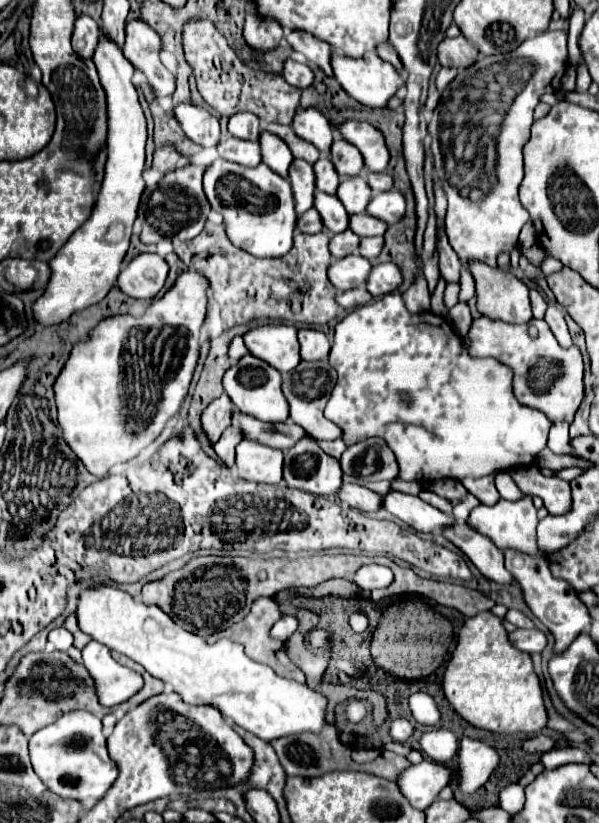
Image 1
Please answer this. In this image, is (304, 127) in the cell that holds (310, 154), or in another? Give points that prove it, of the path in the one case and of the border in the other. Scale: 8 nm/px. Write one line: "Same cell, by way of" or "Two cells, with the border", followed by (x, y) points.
Two cells, with the border (291, 125), (294, 132), (300, 138), (314, 144), (321, 153)

